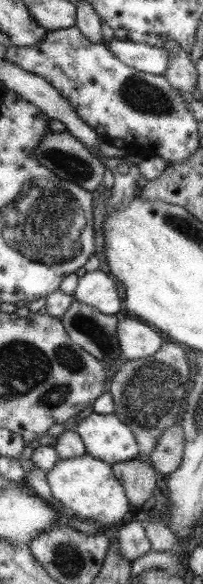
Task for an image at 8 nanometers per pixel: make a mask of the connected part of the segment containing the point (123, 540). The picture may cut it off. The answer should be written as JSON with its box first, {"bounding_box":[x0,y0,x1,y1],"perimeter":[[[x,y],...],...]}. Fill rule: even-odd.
{"bounding_box":[116,520,150,562],"perimeter":[[[135,520],[129,524],[123,524],[117,530],[116,547],[120,556],[131,562],[142,557],[150,549],[150,542],[141,527],[141,522]]]}

